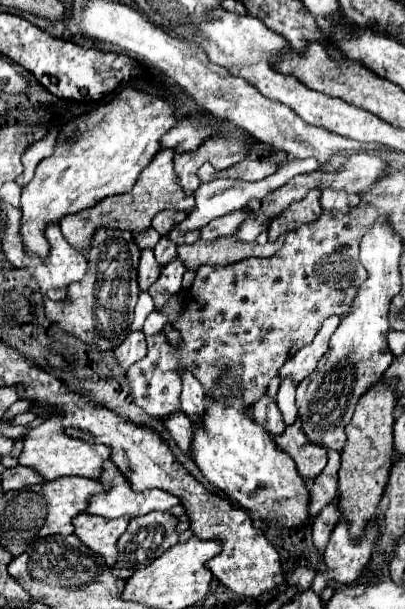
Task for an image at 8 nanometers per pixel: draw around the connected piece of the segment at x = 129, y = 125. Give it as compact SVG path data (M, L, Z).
M120 87L110 101L100 103L96 109L72 119L58 131L56 149L50 159L44 159L36 167L34 179L22 189L22 221L20 221L20 239L26 251L38 255L42 261L46 261L50 253L50 245L46 239L46 227L52 223L60 223L62 217L74 215L82 209L90 209L98 205L102 199L110 195L118 195L124 191L130 191L140 175L140 171L152 161L152 157L160 151L160 137L168 133L176 125L178 117L174 115L174 107L164 101L158 95L140 93L134 87Z

